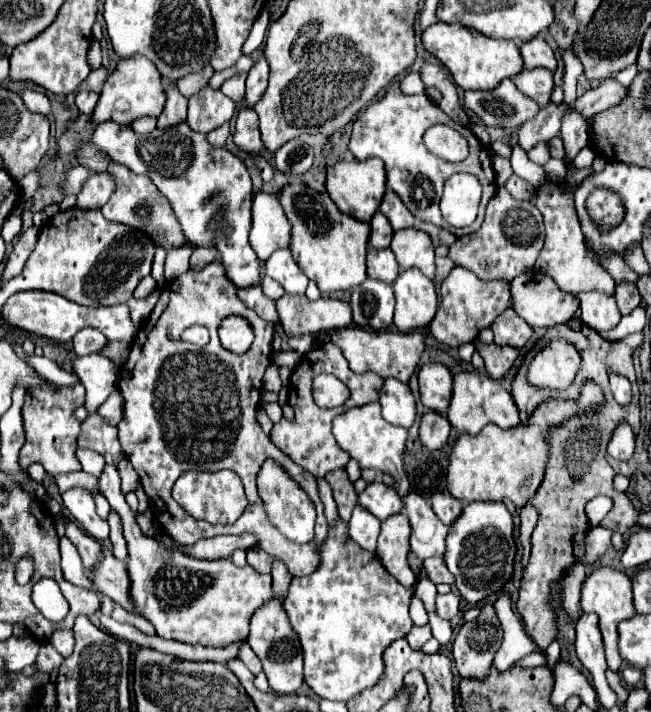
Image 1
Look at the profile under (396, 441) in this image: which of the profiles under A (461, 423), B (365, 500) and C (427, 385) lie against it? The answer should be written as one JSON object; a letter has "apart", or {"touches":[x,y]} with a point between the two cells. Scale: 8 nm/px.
{"A":"apart","B":{"touches":[398,494]},"C":"apart"}

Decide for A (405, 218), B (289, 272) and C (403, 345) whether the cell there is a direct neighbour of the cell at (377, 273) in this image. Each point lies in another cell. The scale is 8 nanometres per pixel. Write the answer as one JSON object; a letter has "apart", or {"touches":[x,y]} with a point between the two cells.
{"A":"apart","B":"apart","C":"apart"}

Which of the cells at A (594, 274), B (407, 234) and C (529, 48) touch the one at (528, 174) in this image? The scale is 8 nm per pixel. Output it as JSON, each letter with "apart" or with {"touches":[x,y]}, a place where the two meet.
{"A":{"touches":[541,186]},"B":"apart","C":"apart"}

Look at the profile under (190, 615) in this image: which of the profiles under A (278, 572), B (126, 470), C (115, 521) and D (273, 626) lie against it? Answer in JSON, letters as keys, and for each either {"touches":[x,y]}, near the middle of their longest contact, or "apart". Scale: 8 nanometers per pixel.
{"A":{"touches":[271,585]},"B":{"touches":[120,480]},"C":{"touches":[122,532]},"D":{"touches":[252,615]}}

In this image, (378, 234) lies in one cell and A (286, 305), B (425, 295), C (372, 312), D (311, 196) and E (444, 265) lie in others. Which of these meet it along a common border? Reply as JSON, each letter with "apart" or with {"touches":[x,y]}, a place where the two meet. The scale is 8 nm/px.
{"A":"apart","B":"apart","C":"apart","D":{"touches":[369,234]},"E":"apart"}

